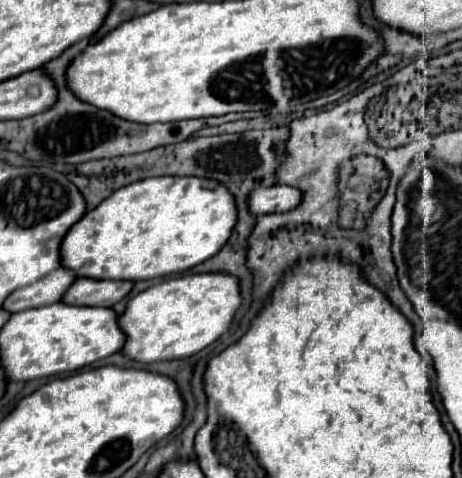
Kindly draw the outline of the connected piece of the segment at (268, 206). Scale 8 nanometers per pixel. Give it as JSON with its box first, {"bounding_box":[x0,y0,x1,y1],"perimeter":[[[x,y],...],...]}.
{"bounding_box":[249,184,301,214],"perimeter":[[[275,184],[269,188],[257,188],[249,196],[249,208],[253,214],[271,214],[271,212],[289,212],[301,204],[299,188],[287,184]]]}

